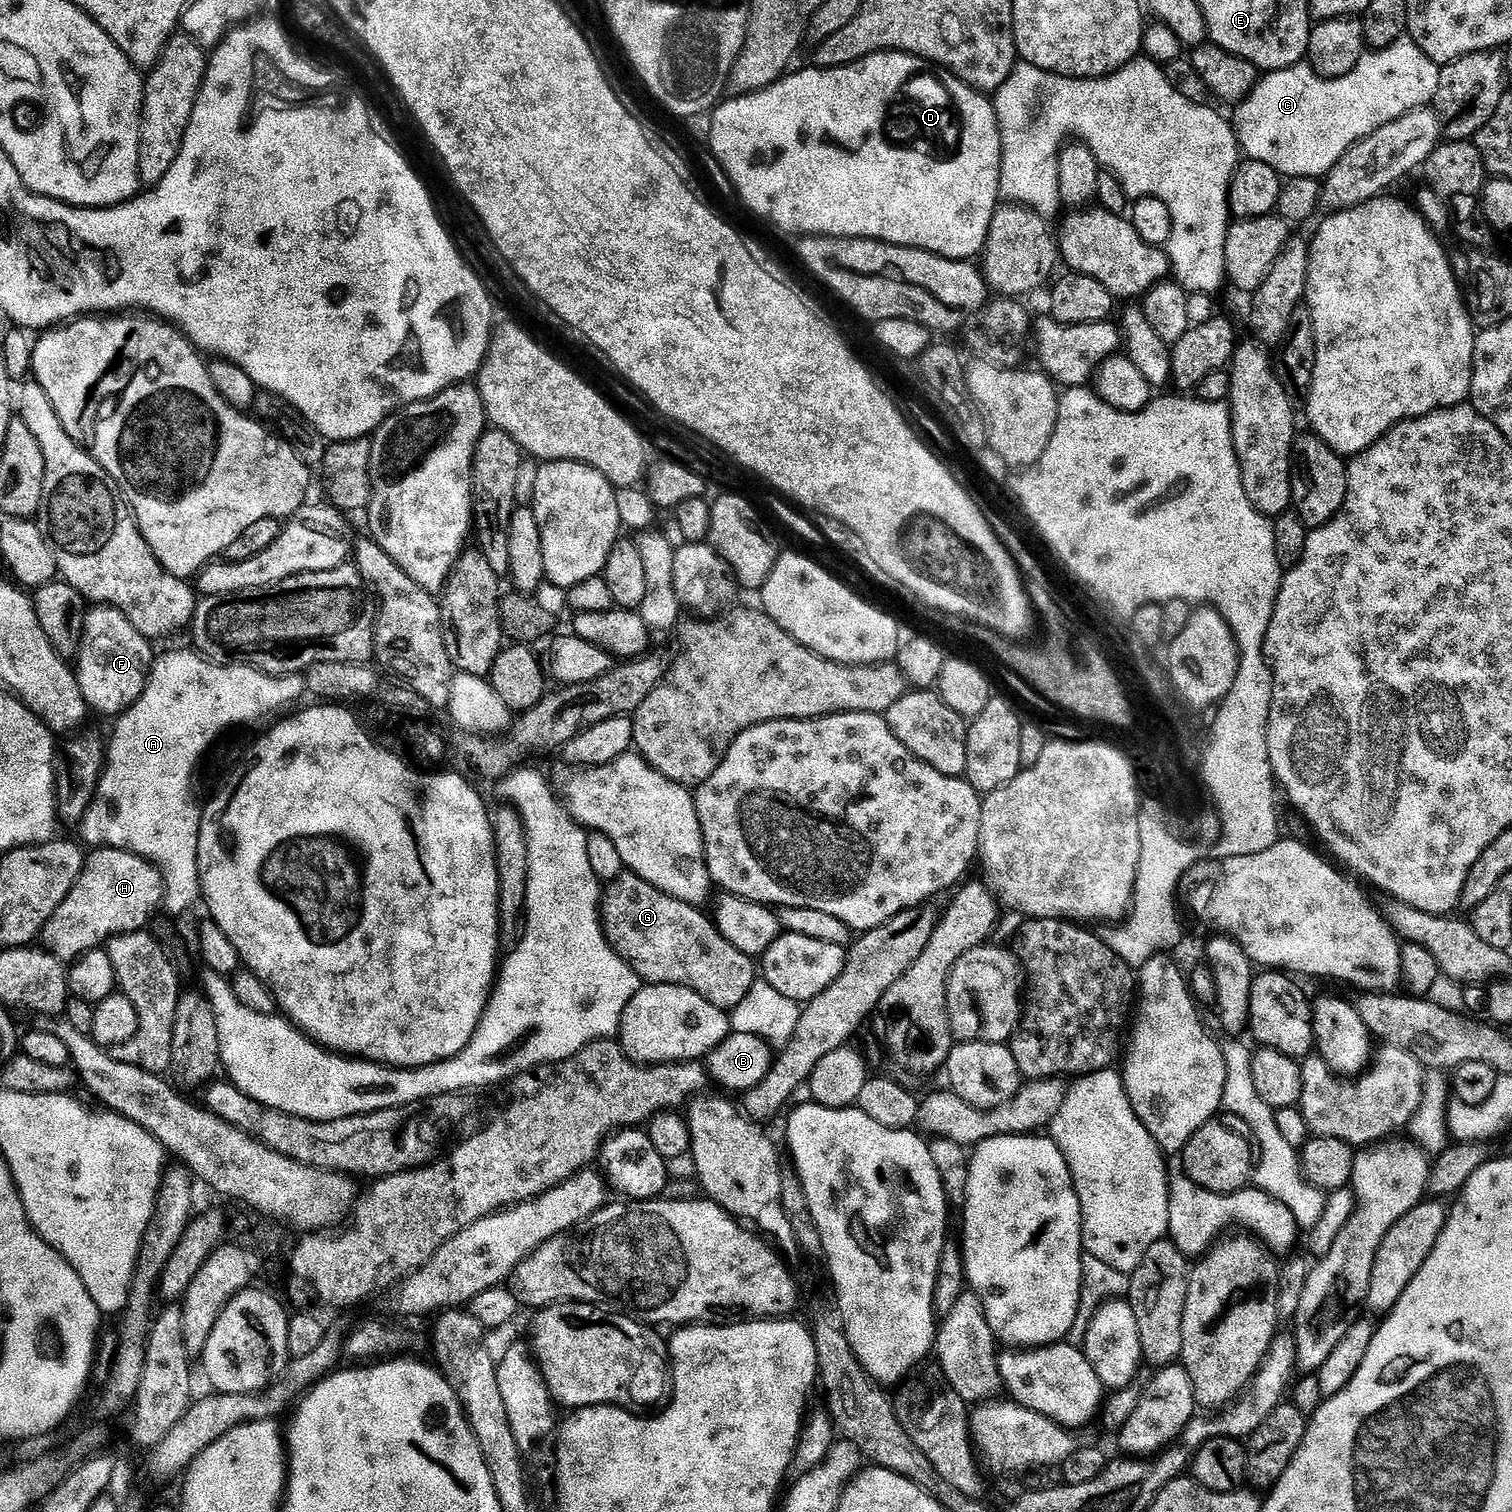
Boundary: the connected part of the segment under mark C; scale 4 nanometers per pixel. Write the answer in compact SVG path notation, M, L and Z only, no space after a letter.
M1405 38L1394 42L1394 46L1382 48L1379 50L1369 51L1358 62L1358 66L1348 76L1343 76L1341 80L1325 80L1324 77L1318 76L1313 70L1311 64L1301 62L1295 64L1293 68L1284 68L1281 72L1267 73L1257 84L1256 88L1248 96L1248 99L1239 105L1234 127L1236 129L1236 139L1242 145L1242 152L1248 160L1257 160L1263 164L1269 164L1274 171L1280 173L1281 177L1291 178L1293 176L1314 176L1323 178L1340 159L1350 151L1353 146L1360 140L1365 140L1370 134L1374 134L1382 126L1390 122L1400 120L1407 112L1415 112L1418 108L1431 105L1432 99L1436 97L1438 82L1440 81L1441 65L1435 64L1428 55L1421 50L1410 38Z

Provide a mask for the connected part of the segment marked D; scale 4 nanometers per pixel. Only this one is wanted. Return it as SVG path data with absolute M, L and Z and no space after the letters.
M918 58L913 73L890 100L880 132L881 140L893 151L912 152L912 155L918 155L929 163L956 164L960 153L962 109L953 77L941 74L927 60Z

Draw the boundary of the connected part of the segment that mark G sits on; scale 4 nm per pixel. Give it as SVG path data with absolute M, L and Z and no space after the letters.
M624 870L620 876L607 881L600 898L600 927L604 929L604 937L608 944L636 971L641 981L649 985L681 984L684 988L692 988L699 996L704 996L715 1008L731 1010L746 998L758 980L758 968L753 957L742 954L716 928L711 919L700 913L695 904L674 898L662 890L658 890L650 882L646 882L633 872Z

